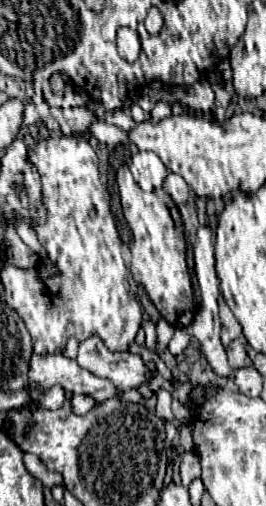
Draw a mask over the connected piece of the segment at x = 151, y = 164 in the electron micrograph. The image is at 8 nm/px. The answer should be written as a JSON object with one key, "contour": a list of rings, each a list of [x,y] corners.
{"contour":[[[135,152],[131,158],[131,172],[145,192],[161,186],[169,174],[167,166],[155,156],[155,152]]]}

